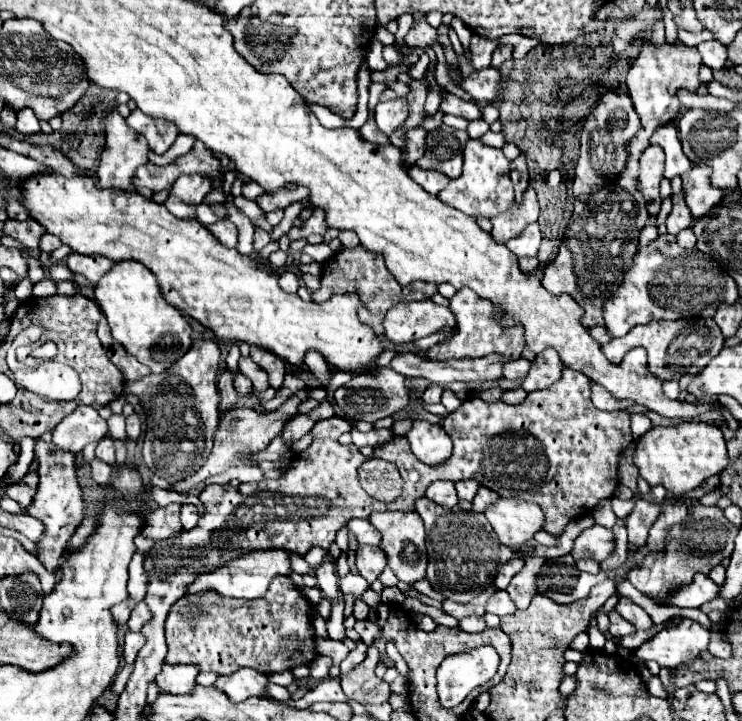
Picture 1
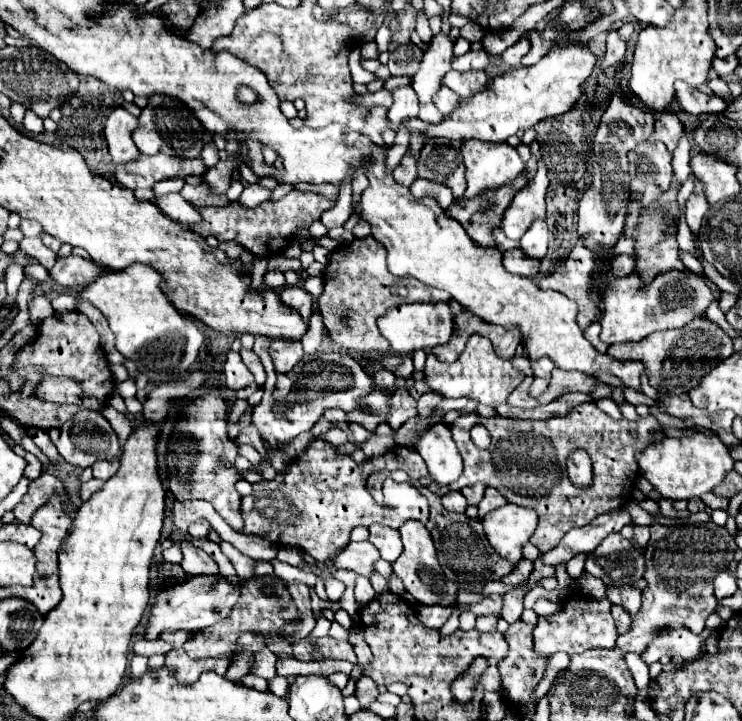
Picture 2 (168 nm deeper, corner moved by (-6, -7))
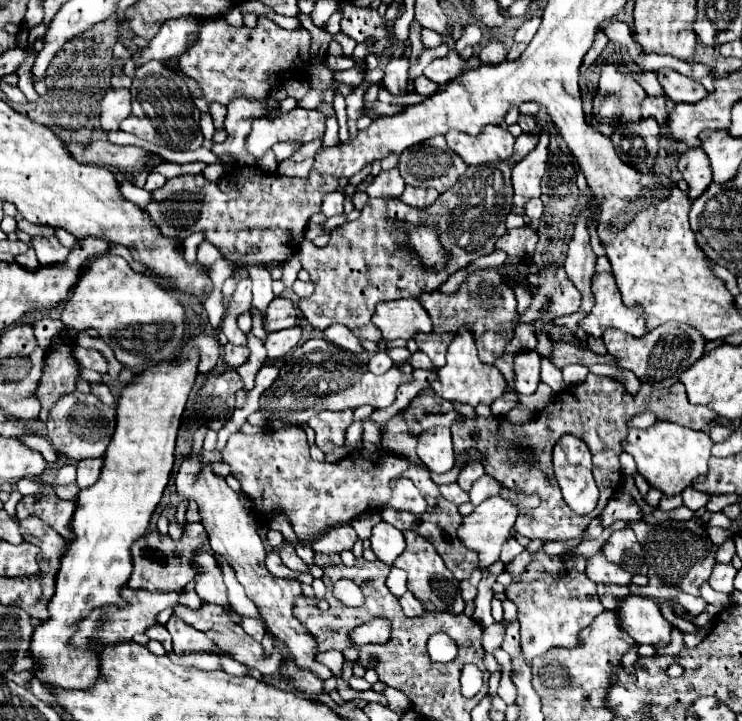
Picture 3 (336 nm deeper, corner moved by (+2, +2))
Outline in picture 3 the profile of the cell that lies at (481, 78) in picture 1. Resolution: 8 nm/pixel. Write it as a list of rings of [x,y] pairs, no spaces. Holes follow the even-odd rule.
[[[454,49],[448,51],[446,57],[440,57],[440,59],[434,59],[426,69],[424,69],[424,75],[428,79],[432,79],[434,83],[438,85],[446,85],[448,81],[452,81],[454,77],[458,77],[462,71],[466,69],[466,61],[462,61],[458,57],[458,53]]]

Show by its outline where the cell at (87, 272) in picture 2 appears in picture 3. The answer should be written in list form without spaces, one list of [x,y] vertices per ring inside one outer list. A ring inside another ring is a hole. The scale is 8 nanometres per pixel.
[[[56,235],[52,237],[32,237],[32,247],[38,255],[40,265],[48,265],[48,263],[58,263],[64,261],[64,257],[68,257],[70,249],[64,247]]]

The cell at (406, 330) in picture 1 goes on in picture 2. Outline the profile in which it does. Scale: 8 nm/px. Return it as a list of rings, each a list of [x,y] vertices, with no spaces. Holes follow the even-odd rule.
[[[438,302],[438,304],[404,304],[404,306],[396,306],[394,310],[388,310],[388,314],[380,316],[380,332],[382,336],[390,342],[392,350],[400,356],[408,356],[416,350],[424,350],[424,348],[434,348],[440,344],[446,344],[452,336],[452,328],[454,328],[454,320],[452,314],[448,310],[446,302]]]

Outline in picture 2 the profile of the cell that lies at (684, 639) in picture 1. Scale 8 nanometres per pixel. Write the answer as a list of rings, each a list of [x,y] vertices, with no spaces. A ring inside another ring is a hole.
[[[712,614],[706,620],[706,628],[700,634],[694,634],[686,626],[674,626],[672,630],[668,630],[668,634],[660,634],[660,638],[652,640],[648,644],[648,650],[642,654],[642,658],[648,666],[654,664],[656,660],[660,660],[662,656],[670,656],[670,658],[680,656],[684,662],[696,660],[702,656],[704,642],[708,640],[710,632],[720,626],[722,626],[722,620],[718,614]]]

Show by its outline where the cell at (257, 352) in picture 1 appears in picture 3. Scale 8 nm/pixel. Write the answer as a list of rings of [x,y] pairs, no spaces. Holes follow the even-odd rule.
[[[290,327],[290,329],[282,329],[282,331],[276,331],[276,333],[268,333],[266,337],[266,351],[268,351],[268,357],[270,359],[278,359],[278,357],[284,357],[290,349],[294,349],[300,341],[300,335],[302,335],[302,329],[300,327]]]

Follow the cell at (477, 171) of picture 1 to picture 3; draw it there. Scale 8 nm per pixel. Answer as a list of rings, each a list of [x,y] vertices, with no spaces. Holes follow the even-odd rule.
[[[486,125],[480,135],[450,131],[446,133],[446,141],[448,147],[466,161],[466,165],[510,159],[514,151],[514,137],[508,133],[508,129],[496,125]]]

